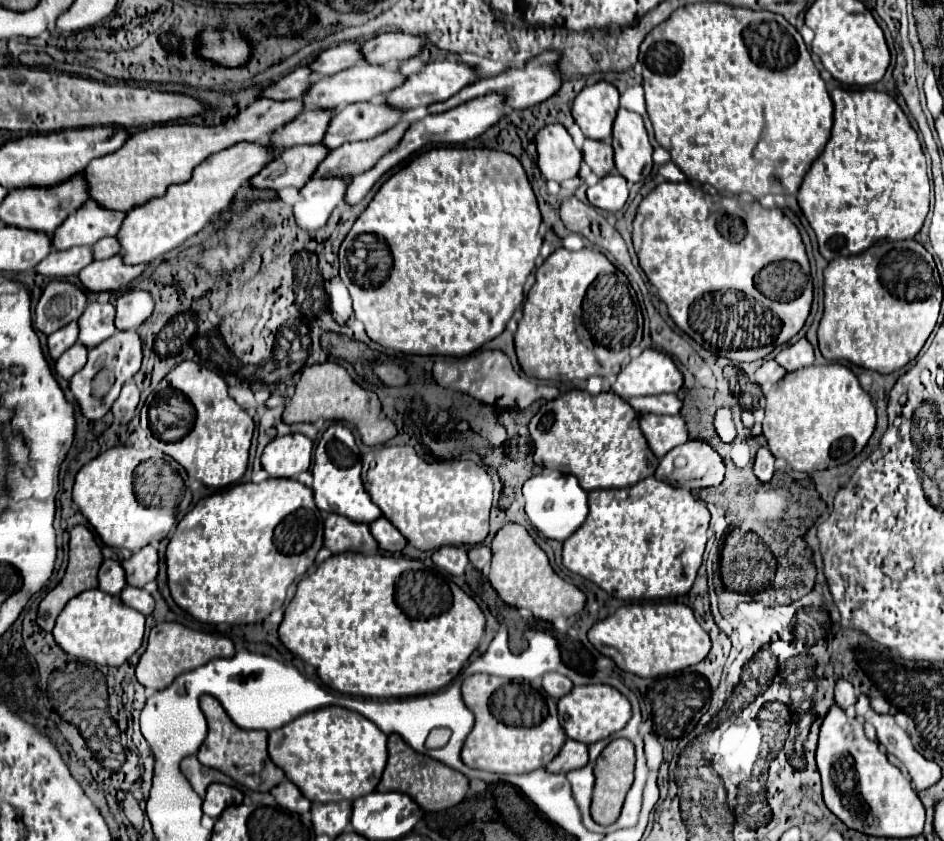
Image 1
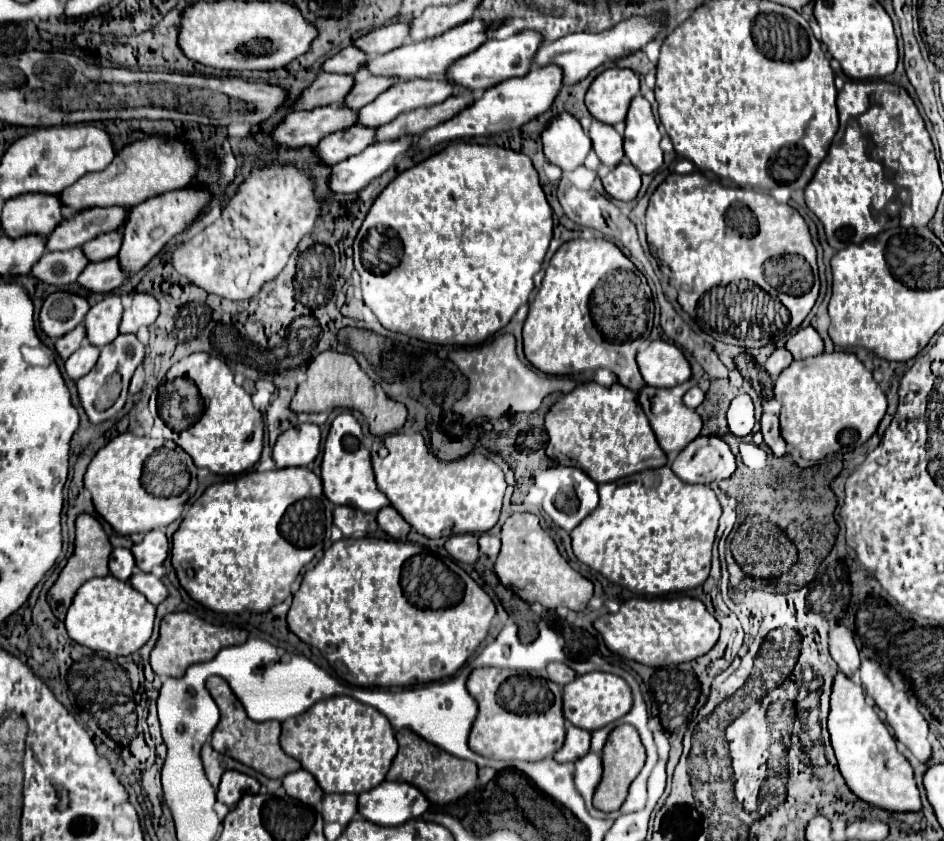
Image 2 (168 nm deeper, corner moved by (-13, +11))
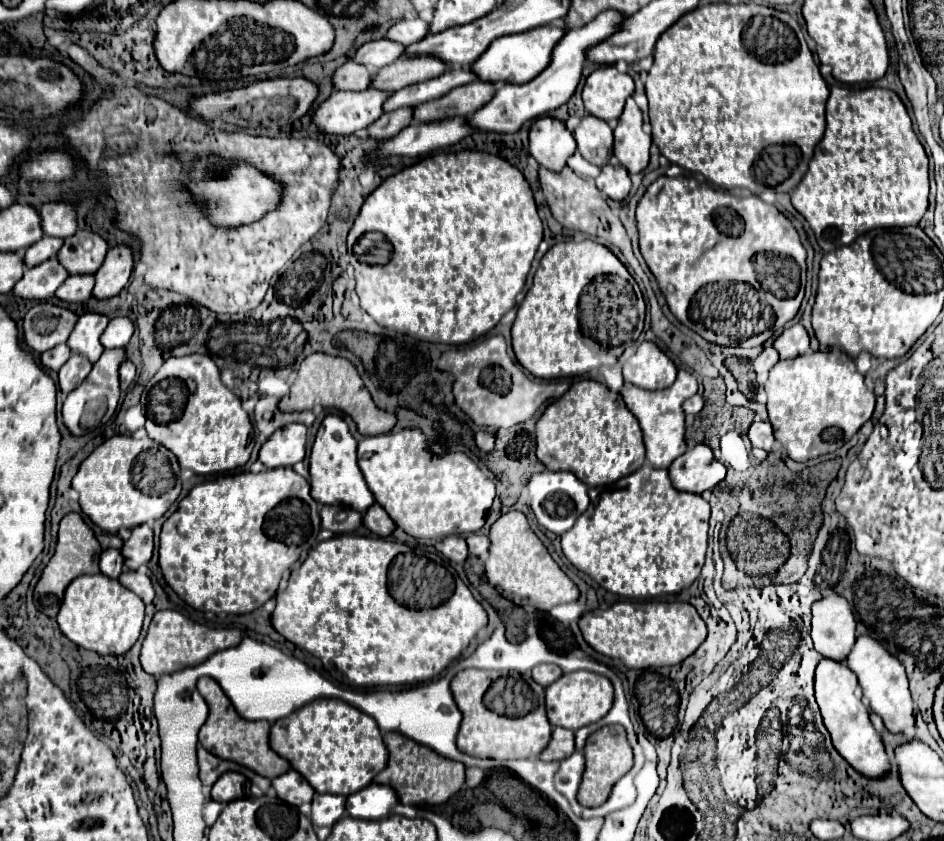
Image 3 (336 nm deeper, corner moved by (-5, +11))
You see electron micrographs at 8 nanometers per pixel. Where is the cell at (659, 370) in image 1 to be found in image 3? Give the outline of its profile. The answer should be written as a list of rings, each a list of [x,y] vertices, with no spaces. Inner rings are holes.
[[[642,342],[636,354],[624,364],[624,380],[644,390],[662,390],[676,380],[676,366],[654,342]]]

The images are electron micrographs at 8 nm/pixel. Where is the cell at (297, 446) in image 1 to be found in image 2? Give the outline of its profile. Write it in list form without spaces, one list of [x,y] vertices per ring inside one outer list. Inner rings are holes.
[[[298,424],[288,432],[282,432],[274,444],[276,468],[304,468],[320,454],[322,432],[316,424]]]

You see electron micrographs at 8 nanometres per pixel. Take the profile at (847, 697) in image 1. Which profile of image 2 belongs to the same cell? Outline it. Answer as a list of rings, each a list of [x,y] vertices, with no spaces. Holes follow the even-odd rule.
[[[834,626],[830,630],[830,654],[836,660],[838,668],[852,678],[854,672],[860,668],[860,654],[854,644],[852,632],[846,626]]]

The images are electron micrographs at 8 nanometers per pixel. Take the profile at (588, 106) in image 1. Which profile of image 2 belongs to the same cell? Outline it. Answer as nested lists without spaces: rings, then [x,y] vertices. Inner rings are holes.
[[[608,68],[596,76],[586,92],[586,108],[604,124],[618,124],[626,118],[630,100],[638,94],[640,78],[630,68]]]

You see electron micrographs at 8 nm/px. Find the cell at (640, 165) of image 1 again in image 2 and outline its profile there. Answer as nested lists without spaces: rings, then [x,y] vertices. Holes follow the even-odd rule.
[[[636,96],[626,114],[624,152],[626,152],[626,158],[642,174],[652,174],[662,166],[660,140],[662,140],[662,134],[654,120],[650,102],[642,96]]]

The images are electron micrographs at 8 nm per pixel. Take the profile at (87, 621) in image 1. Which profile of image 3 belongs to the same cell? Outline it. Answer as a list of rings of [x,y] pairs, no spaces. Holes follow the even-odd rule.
[[[104,574],[78,576],[66,588],[56,622],[62,634],[74,644],[98,652],[98,654],[126,654],[140,636],[144,620],[144,602],[128,592],[118,580],[112,580]]]

